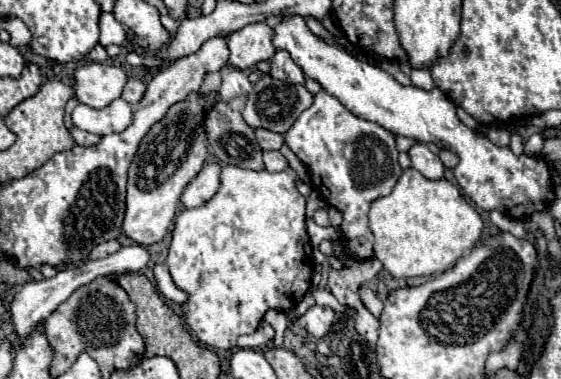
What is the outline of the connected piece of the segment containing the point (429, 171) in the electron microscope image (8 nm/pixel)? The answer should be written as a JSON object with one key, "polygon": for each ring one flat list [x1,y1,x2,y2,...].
{"polygon":[[414,143,408,151,412,167,418,169,428,179,442,179,444,177,444,165,436,153,432,153,424,143]]}

